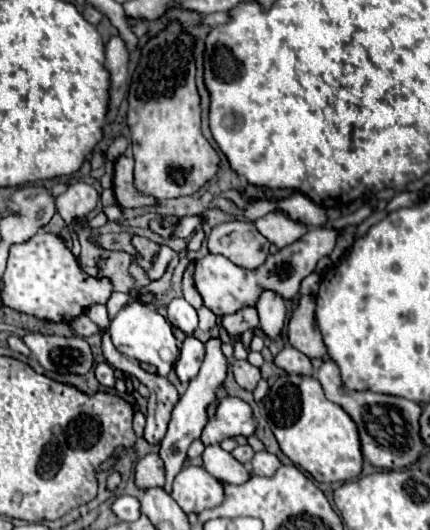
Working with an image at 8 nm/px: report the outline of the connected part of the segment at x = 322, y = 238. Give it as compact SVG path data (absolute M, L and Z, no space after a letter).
M314 226L304 234L304 238L300 238L300 242L294 242L292 246L286 246L284 250L278 250L276 254L268 256L268 260L254 272L232 264L224 256L208 254L196 262L196 274L194 274L196 290L200 292L204 306L210 308L216 316L232 314L240 310L240 306L254 306L258 302L260 290L264 288L278 292L284 300L292 300L300 288L300 280L314 270L316 262L322 256L328 256L334 250L338 236L340 230L334 230L330 226Z

